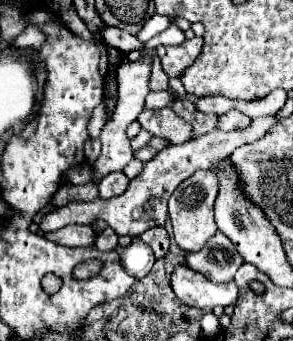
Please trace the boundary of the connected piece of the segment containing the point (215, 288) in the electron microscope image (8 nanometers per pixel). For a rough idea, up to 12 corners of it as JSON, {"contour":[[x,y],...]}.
{"contour":[[185,264],[173,270],[171,288],[199,310],[235,306],[235,280],[213,284]]}

